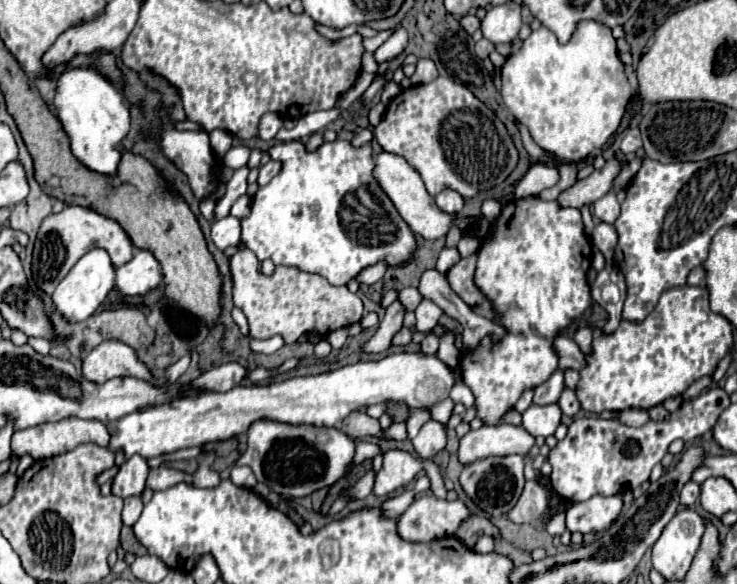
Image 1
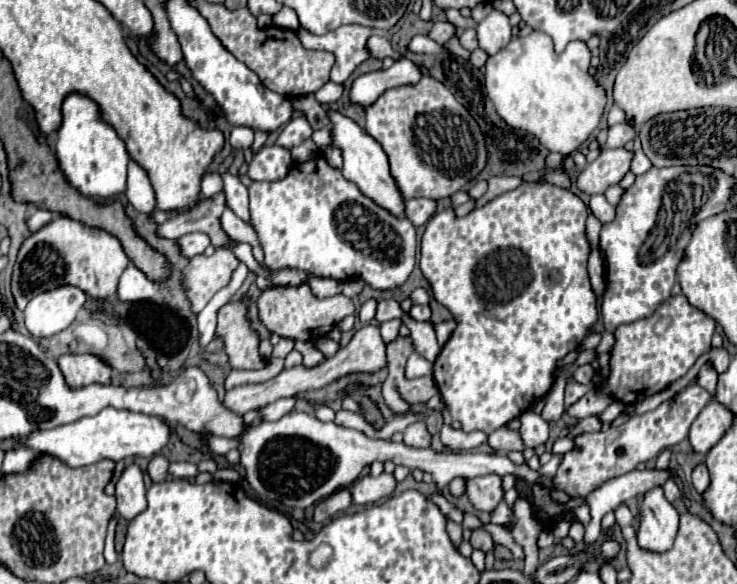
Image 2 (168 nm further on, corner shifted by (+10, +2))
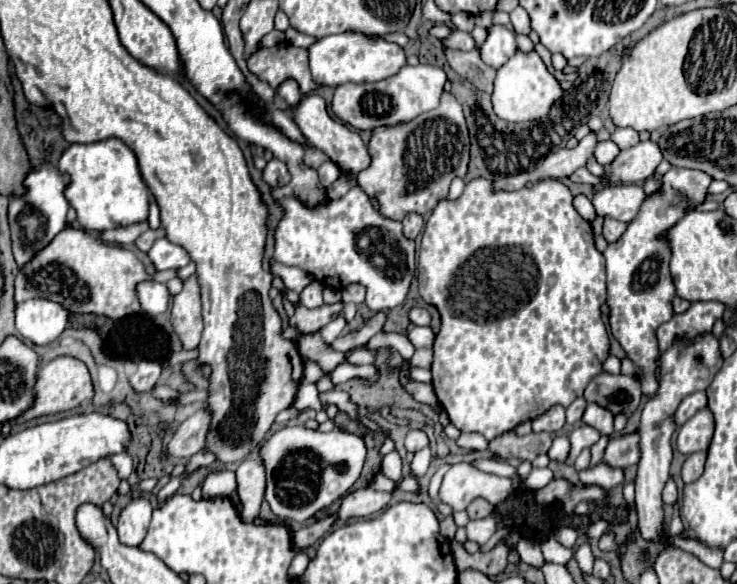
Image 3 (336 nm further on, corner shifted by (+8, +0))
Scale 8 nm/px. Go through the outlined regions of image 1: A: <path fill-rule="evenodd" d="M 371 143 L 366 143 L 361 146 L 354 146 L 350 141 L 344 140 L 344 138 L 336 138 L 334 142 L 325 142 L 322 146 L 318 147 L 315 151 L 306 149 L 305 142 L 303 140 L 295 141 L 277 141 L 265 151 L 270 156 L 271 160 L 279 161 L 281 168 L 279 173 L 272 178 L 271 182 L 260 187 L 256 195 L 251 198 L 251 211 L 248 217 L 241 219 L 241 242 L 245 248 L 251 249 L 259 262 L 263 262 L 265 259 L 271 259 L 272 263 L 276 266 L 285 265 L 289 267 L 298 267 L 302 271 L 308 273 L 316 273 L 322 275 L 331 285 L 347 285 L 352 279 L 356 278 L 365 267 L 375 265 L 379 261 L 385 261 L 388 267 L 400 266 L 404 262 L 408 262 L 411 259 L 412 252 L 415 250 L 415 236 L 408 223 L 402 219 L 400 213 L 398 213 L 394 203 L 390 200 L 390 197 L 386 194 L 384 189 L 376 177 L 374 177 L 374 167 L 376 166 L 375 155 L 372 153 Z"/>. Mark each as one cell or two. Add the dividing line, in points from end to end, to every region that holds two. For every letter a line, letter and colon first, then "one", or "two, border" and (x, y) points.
A: one

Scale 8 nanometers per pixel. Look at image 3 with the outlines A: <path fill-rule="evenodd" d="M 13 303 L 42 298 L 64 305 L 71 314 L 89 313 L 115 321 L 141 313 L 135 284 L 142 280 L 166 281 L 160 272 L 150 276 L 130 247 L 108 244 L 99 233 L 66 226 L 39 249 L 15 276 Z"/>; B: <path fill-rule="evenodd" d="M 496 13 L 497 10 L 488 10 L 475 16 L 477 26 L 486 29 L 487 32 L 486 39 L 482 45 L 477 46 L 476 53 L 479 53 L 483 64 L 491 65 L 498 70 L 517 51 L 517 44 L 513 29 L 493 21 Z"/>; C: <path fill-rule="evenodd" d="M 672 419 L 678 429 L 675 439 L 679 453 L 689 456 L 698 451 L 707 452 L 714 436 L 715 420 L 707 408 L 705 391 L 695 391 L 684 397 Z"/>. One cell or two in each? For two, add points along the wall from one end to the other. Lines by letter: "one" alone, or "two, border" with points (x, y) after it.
A: one
B: one
C: two, border (706, 408), (700, 408), (677, 428)

